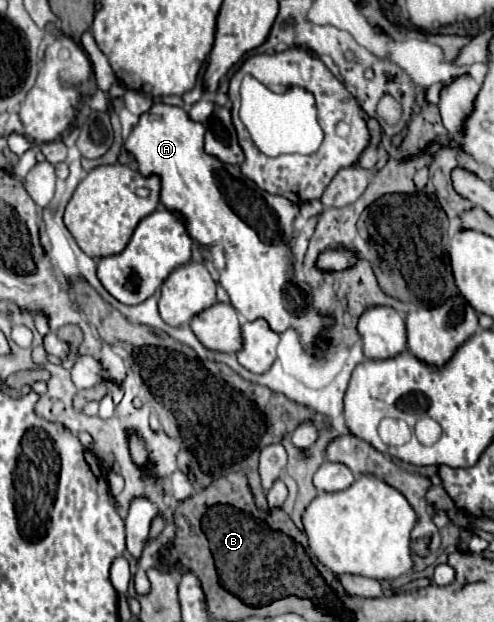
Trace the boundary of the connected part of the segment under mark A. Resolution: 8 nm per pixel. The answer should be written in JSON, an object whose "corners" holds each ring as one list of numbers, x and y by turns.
{"corners":[[156,103,140,117,124,147,134,155,140,173,160,177,160,201,168,211,180,213,194,241,206,245,234,309,246,321,266,319,278,335,294,329,306,353,324,355,328,343,324,341,324,347,318,343,332,329,332,317,312,309,312,289,294,279,294,261,286,245,292,241,292,223,300,209,286,197,262,191,236,165,226,165,208,155,204,151,204,131,204,125,190,121,182,107]]}

